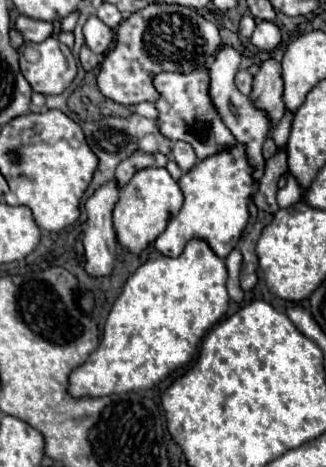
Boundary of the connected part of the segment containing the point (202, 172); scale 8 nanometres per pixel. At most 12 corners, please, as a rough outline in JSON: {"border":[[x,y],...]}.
{"border":[[237,143],[181,175],[185,203],[157,237],[177,257],[205,239],[225,259],[259,189]]}

